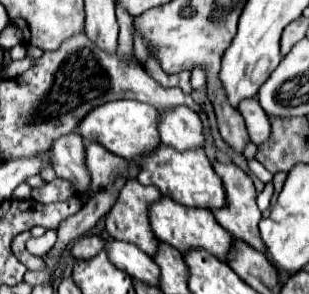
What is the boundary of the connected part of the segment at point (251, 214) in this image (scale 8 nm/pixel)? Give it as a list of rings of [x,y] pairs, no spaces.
[[[215,159],[215,161],[211,161],[211,165],[213,165],[215,173],[221,177],[223,189],[225,189],[225,195],[227,195],[227,205],[225,207],[211,209],[213,215],[215,215],[215,219],[217,219],[217,223],[225,231],[229,231],[233,237],[237,237],[237,239],[241,239],[241,241],[249,243],[251,247],[255,247],[255,249],[259,249],[259,251],[265,253],[265,249],[261,249],[261,237],[259,237],[259,227],[257,227],[259,221],[261,221],[261,211],[259,211],[259,207],[255,203],[257,193],[255,193],[255,187],[253,187],[251,177],[247,173],[243,173],[233,163],[221,163],[221,161]]]

